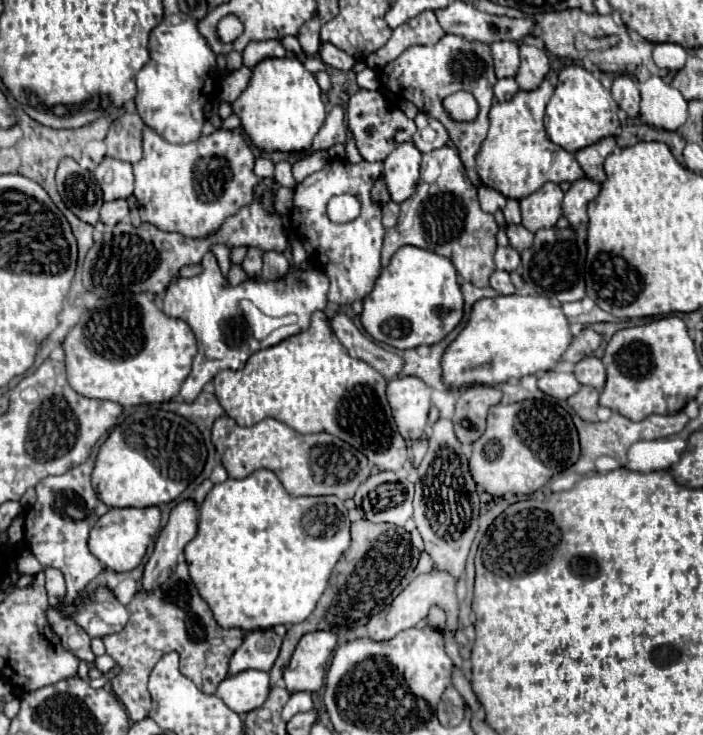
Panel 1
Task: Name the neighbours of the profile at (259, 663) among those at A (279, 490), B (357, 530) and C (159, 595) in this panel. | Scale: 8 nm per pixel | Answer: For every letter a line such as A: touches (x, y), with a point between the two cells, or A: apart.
A: touches (258, 629)
B: touches (277, 655)
C: touches (234, 653)

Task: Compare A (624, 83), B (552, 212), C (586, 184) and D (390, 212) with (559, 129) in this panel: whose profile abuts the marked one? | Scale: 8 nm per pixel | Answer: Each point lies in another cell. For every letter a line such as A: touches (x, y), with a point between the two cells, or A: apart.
A: touches (611, 96)
B: apart
C: apart
D: apart

